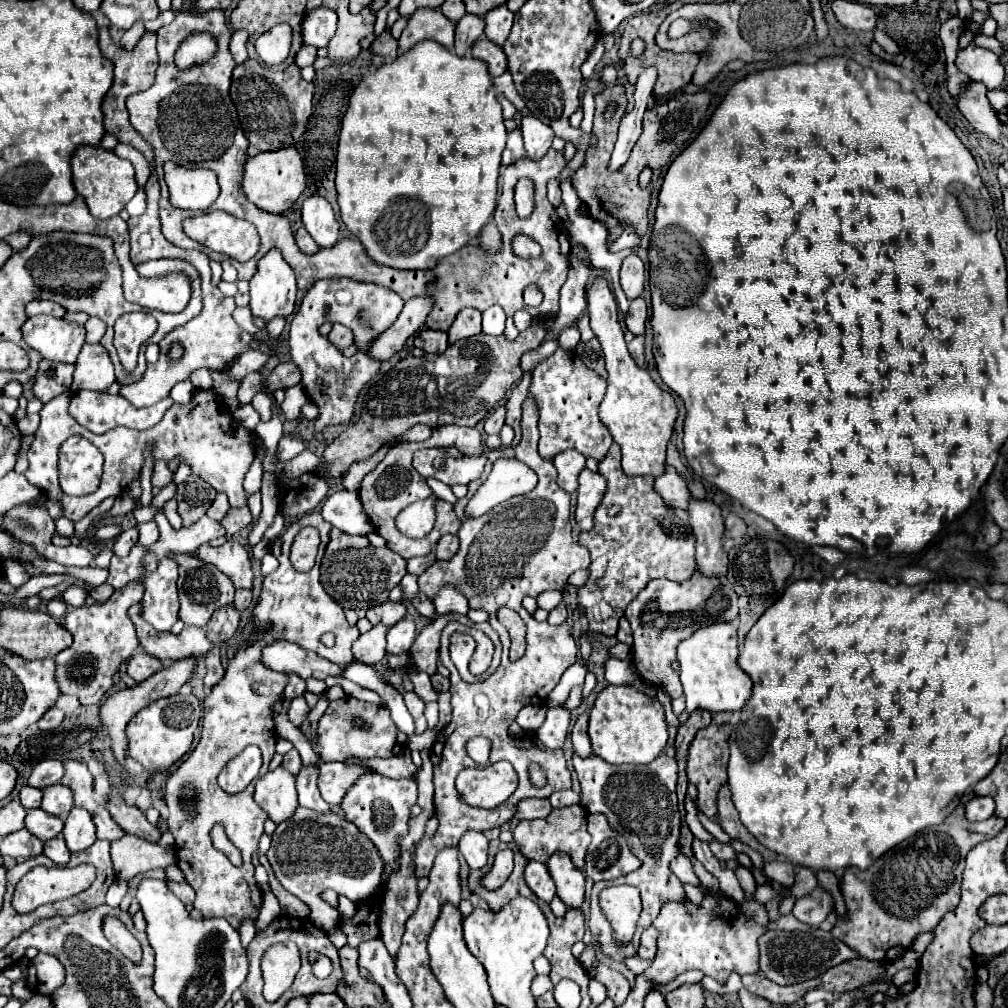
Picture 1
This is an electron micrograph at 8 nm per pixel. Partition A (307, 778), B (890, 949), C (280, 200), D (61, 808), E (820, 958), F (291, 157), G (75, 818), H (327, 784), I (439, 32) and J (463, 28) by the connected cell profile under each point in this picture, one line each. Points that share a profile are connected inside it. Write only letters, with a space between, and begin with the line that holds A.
A
B
C F
D
E
G
H
I
J

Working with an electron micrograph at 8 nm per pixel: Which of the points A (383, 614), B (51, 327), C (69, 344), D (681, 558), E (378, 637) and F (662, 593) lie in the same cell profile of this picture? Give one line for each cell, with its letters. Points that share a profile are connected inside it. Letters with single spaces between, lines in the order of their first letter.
A
B C
D
E
F

